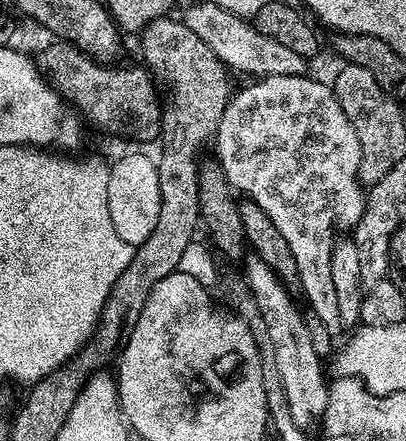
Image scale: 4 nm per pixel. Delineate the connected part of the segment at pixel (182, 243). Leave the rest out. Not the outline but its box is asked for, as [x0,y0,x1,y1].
[32,16,231,424]

